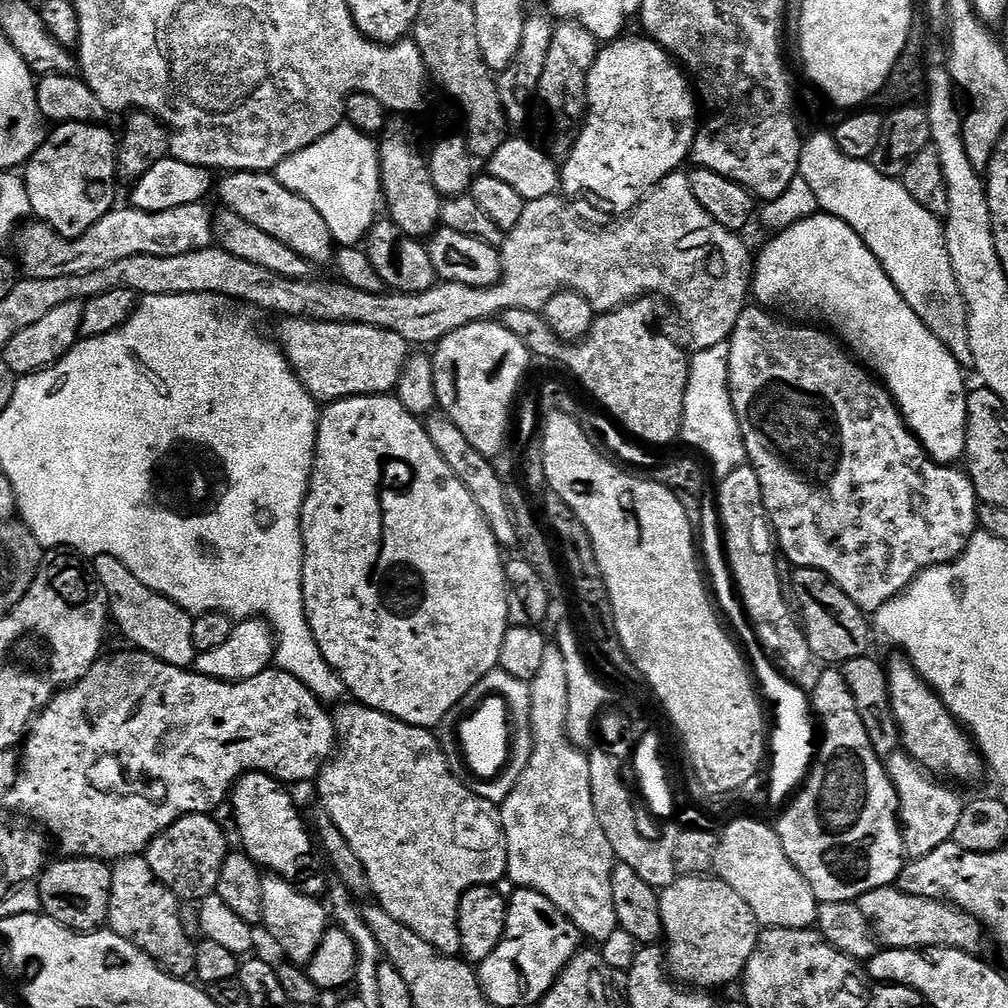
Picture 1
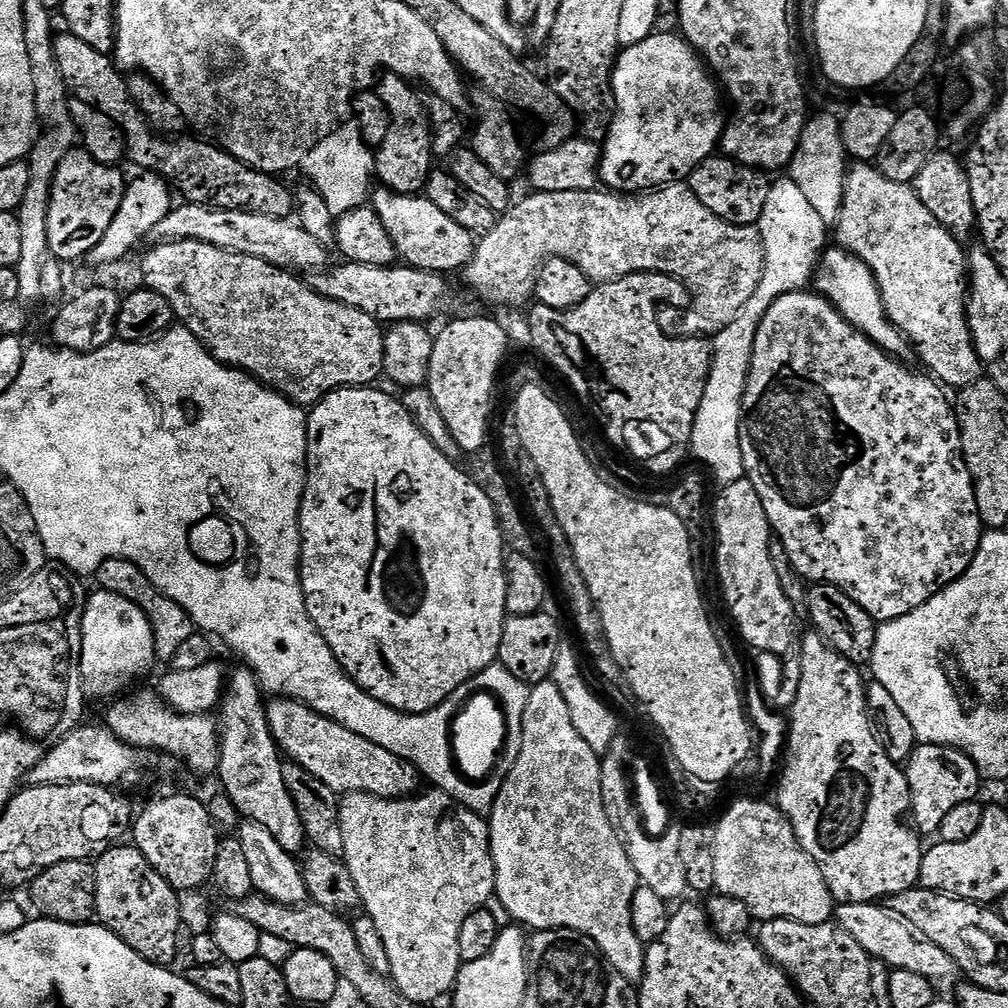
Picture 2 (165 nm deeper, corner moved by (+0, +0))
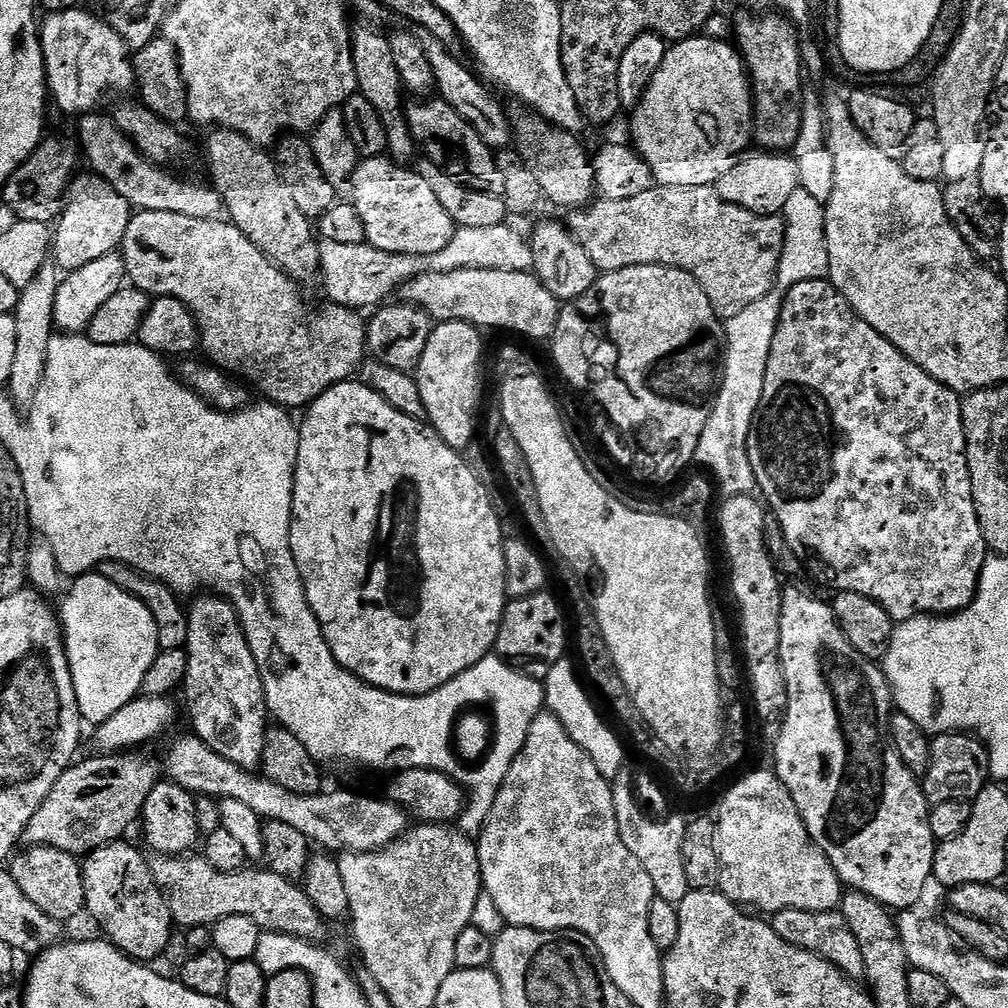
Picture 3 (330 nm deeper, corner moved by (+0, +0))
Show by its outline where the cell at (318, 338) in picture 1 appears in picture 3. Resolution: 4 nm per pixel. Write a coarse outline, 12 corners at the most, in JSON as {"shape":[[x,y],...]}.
{"shape":[[139,210],[131,287],[285,410],[359,373],[359,311],[301,289],[227,219]]}

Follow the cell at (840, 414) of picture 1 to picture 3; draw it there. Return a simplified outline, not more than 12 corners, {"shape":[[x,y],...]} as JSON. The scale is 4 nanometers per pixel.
{"shape":[[827,279],[748,435],[790,550],[896,622],[990,549],[961,397]]}

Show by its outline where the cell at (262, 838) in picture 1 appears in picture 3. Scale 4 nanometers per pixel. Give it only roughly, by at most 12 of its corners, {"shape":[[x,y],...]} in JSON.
{"shape":[[234,605],[187,609],[191,731],[249,770],[270,713]]}

